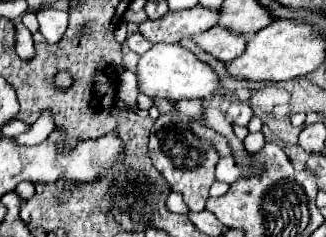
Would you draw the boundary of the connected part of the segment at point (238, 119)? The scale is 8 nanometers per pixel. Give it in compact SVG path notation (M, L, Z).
M235 100L235 102L231 102L231 106L227 108L227 114L229 114L229 120L231 120L233 124L247 126L247 122L249 122L251 116L253 116L253 110L249 108L249 104Z

